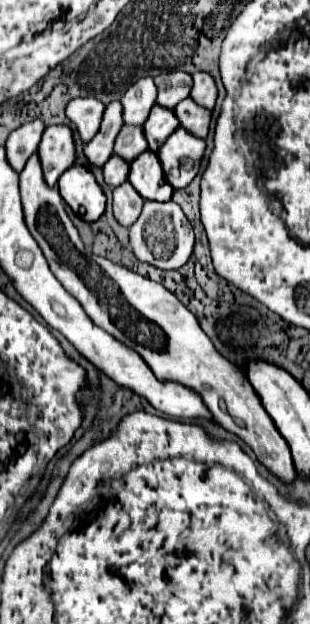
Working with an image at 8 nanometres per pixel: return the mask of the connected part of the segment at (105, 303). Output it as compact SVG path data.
M32 154L20 172L20 196L26 226L40 244L52 274L60 280L68 294L80 302L88 318L102 330L108 330L108 334L112 334L118 342L140 354L160 382L180 382L200 394L216 422L220 422L228 432L240 436L254 450L256 458L276 476L284 482L292 482L294 464L288 444L276 430L270 414L264 410L262 400L248 382L246 374L216 352L200 328L198 318L170 290L86 250L76 226L66 214L58 186L46 184L38 154Z

